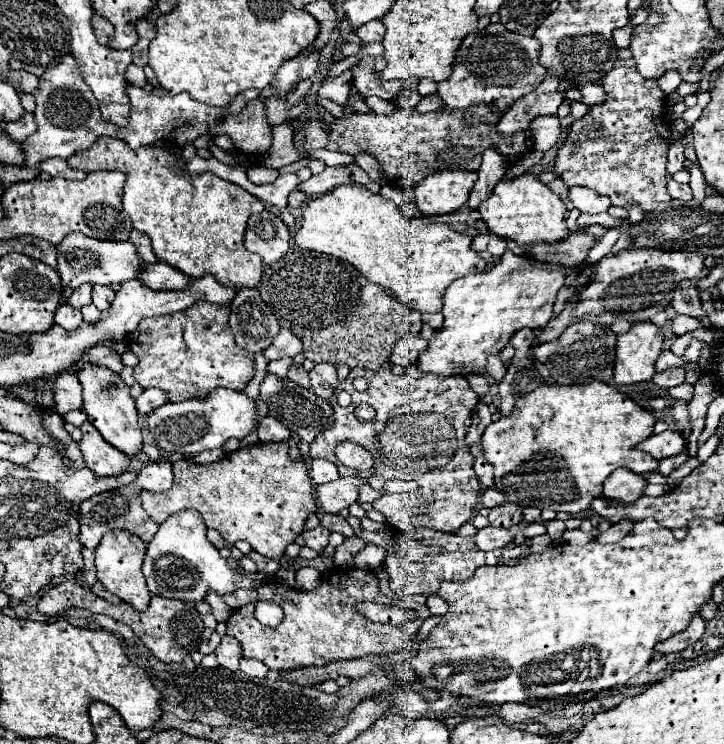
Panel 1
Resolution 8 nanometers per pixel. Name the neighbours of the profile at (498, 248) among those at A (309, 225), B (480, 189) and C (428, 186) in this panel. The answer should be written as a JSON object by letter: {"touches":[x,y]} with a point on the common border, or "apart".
{"A":{"touches":[472,248]},"B":"apart","C":"apart"}

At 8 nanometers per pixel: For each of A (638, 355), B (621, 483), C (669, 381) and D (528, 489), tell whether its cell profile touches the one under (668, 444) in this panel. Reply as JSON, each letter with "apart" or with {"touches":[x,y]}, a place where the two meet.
{"A":"apart","B":"apart","C":"apart","D":{"touches":[647,451]}}

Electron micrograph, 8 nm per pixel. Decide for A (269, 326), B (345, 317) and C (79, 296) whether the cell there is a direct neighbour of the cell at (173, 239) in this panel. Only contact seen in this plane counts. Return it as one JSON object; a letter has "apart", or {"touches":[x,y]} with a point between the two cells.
{"A":{"touches":[246,287]},"B":{"touches":[260,276]},"C":"apart"}

